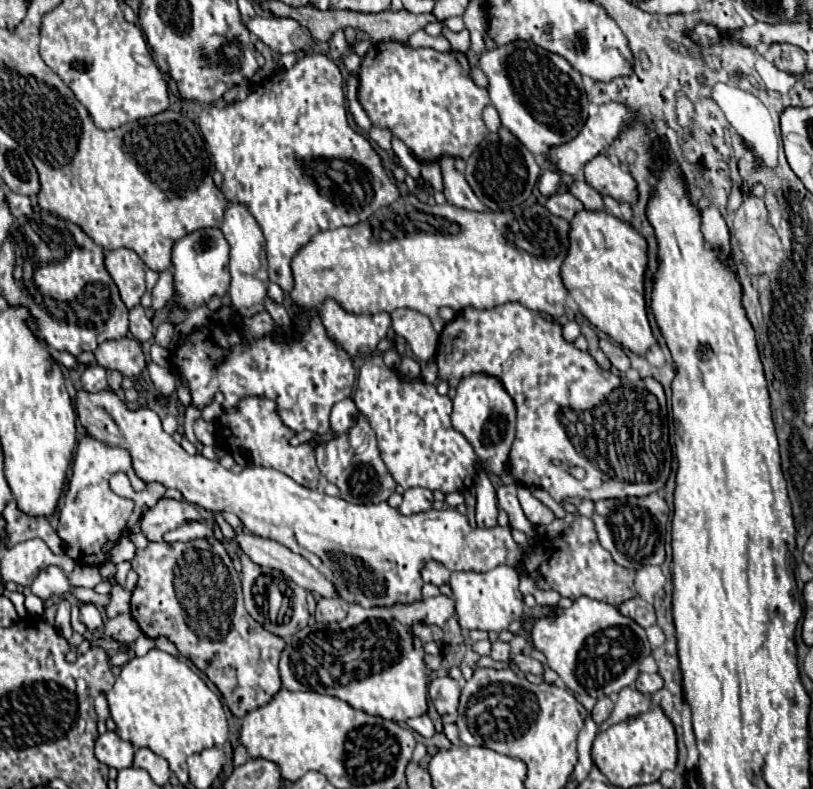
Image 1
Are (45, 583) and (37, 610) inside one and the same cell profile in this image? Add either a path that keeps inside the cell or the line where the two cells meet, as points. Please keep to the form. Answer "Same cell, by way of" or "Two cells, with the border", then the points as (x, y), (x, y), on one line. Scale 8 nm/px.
Two cells, with the border (29, 592), (33, 595), (36, 595), (37, 597), (39, 597), (39, 599), (42, 599), (44, 601)

